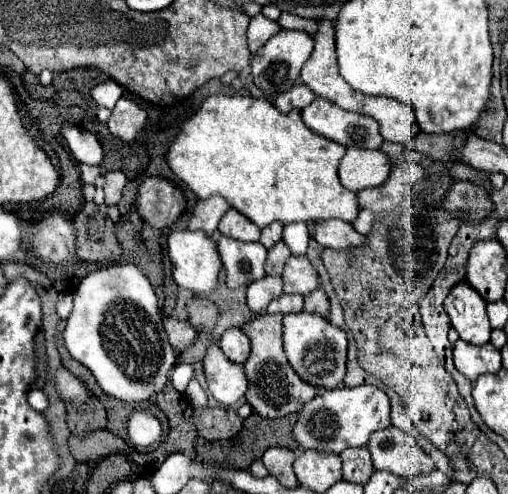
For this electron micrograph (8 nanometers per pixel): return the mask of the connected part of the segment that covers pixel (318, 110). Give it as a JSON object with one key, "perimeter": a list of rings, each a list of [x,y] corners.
{"perimeter":[[[315,97],[311,105],[307,105],[303,111],[301,111],[301,117],[305,121],[305,125],[325,137],[325,139],[331,139],[339,145],[345,145],[345,147],[361,147],[361,149],[379,149],[381,143],[383,143],[383,137],[379,133],[379,127],[377,123],[371,119],[371,117],[365,117],[365,115],[359,115],[359,113],[351,113],[351,111],[345,111],[337,105],[333,105],[331,101],[323,99],[323,97]]]}

